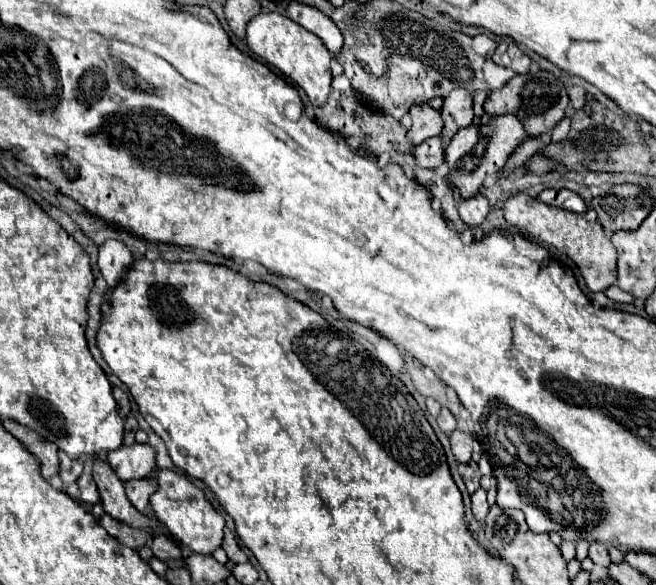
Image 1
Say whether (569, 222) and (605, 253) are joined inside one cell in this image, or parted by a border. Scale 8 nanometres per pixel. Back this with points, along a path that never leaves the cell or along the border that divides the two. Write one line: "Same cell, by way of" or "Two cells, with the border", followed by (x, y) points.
Same cell, by way of (579, 231), (605, 245)

